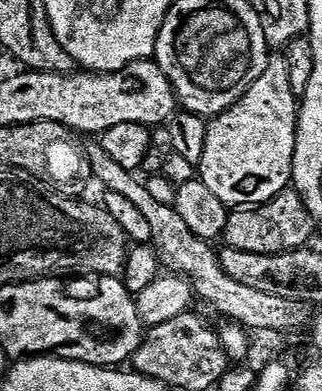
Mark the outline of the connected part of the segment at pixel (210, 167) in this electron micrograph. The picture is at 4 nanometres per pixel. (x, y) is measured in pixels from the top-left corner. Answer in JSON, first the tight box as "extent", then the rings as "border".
{"extent":[200,56,299,207],"border":[[[271,56],[264,75],[230,109],[207,124],[200,180],[229,207],[270,204],[292,185],[299,108],[299,98],[288,83],[285,56]]]}

